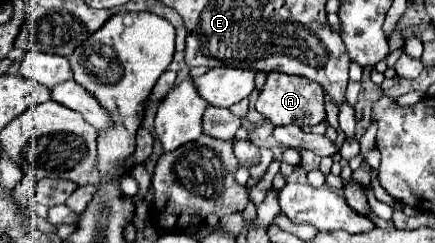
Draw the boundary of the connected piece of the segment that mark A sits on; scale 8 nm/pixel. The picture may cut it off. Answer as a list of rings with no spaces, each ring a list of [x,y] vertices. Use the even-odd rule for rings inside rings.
[[[270,73],[266,77],[264,89],[256,101],[256,109],[270,119],[274,125],[318,125],[326,119],[326,109],[324,109],[324,89],[322,85],[314,81],[306,81],[304,77],[298,75],[286,75],[286,73]]]

